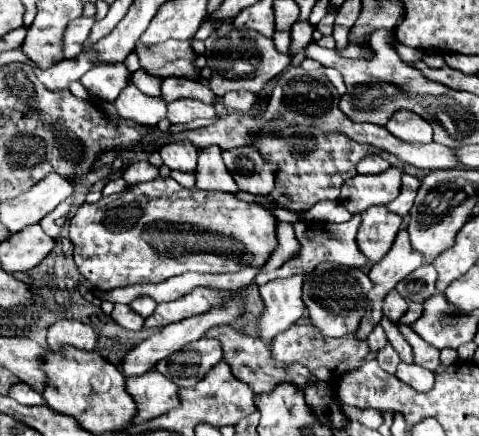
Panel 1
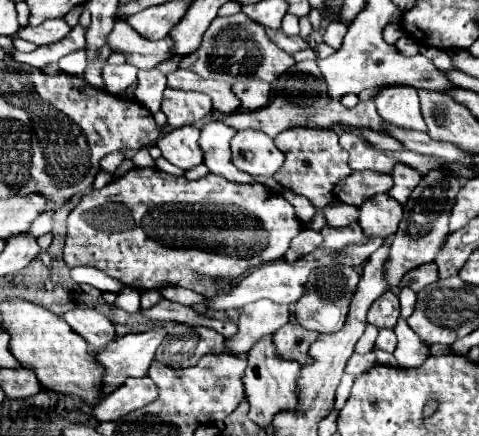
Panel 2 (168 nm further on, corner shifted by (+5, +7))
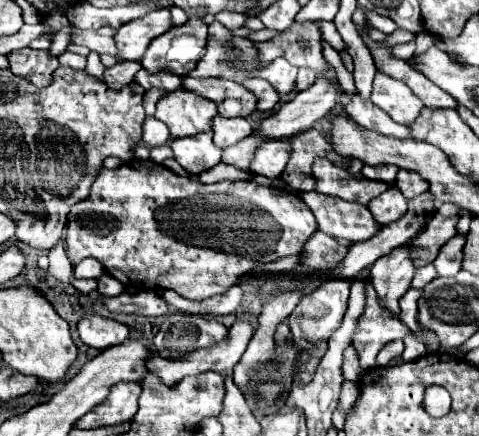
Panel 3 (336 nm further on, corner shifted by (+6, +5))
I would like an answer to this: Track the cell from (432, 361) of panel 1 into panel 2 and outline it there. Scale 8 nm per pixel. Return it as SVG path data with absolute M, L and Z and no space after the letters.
M405 320L397 322L395 334L399 338L399 344L397 344L395 352L393 352L397 364L403 366L403 368L421 366L427 360L427 356L429 356L429 348L421 342L421 338L413 330L407 328Z

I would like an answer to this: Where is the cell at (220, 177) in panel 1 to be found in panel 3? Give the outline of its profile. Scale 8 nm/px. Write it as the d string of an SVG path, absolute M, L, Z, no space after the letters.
M212 118L212 132L214 132L214 142L220 148L228 148L242 138L252 134L252 126L246 118Z

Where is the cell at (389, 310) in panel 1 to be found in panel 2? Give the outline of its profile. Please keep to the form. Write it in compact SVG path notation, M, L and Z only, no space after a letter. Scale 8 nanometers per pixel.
M387 290L373 304L373 308L369 308L367 322L377 328L395 328L397 320L399 320L399 298L395 292Z

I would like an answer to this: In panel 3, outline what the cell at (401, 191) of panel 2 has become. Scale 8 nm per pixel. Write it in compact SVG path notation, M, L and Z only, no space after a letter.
M400 170L396 176L394 186L404 194L404 198L416 198L422 192L428 190L428 182L424 182L424 178L420 178L416 172L412 170Z

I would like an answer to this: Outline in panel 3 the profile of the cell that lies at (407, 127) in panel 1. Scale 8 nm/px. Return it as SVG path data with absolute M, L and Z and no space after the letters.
M376 74L370 100L394 122L404 126L410 126L424 106L424 102L404 82L394 80L386 74Z

